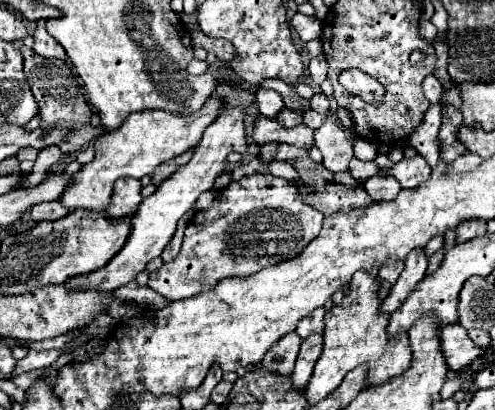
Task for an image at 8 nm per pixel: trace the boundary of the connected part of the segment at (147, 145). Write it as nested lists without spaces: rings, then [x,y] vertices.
[[[212,95],[202,105],[202,109],[192,115],[174,115],[174,113],[166,113],[160,109],[130,113],[118,127],[118,131],[104,133],[102,137],[98,137],[94,141],[94,149],[96,149],[94,161],[84,165],[74,175],[76,183],[64,191],[64,195],[60,197],[60,203],[64,207],[68,207],[70,211],[74,211],[74,209],[106,211],[106,207],[110,205],[110,195],[112,195],[112,187],[114,187],[116,179],[128,177],[128,175],[142,179],[144,175],[152,173],[160,163],[164,163],[172,157],[178,157],[184,151],[188,151],[190,147],[194,147],[202,139],[204,129],[212,121],[216,121],[222,107],[224,107],[222,97]]]

